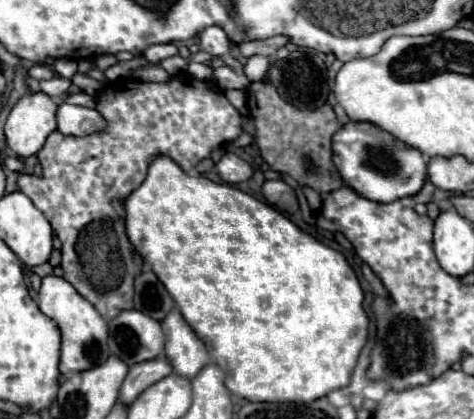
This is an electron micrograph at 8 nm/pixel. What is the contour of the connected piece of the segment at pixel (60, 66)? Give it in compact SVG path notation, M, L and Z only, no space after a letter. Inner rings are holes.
M57 59L55 61L55 71L65 77L65 79L71 79L75 75L75 61L71 59Z

